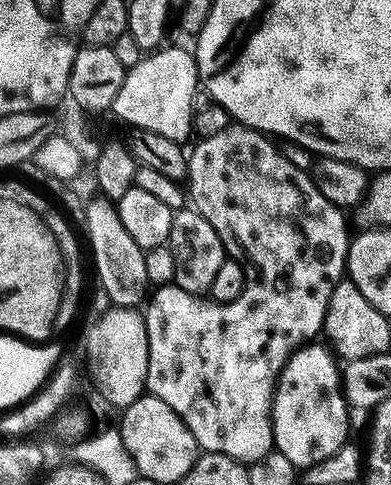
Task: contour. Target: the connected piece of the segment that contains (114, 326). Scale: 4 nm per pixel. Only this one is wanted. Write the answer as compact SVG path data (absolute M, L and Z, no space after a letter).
M110 307L87 334L89 370L98 392L113 406L126 408L146 391L148 332L144 315L130 307Z

